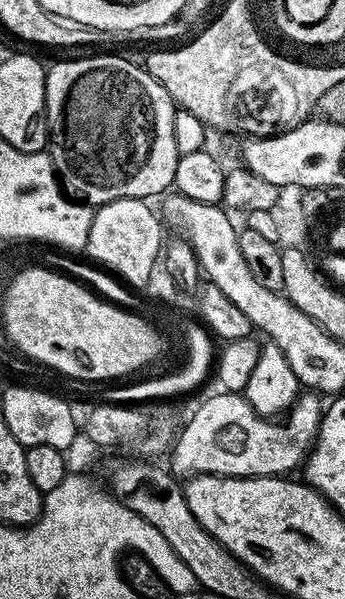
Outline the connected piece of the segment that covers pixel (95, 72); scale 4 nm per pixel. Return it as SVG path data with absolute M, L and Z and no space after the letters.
M120 55L56 61L47 66L44 86L48 112L46 149L63 192L71 200L99 207L119 197L156 199L173 188L178 156L174 147L177 106L147 68L134 67Z

